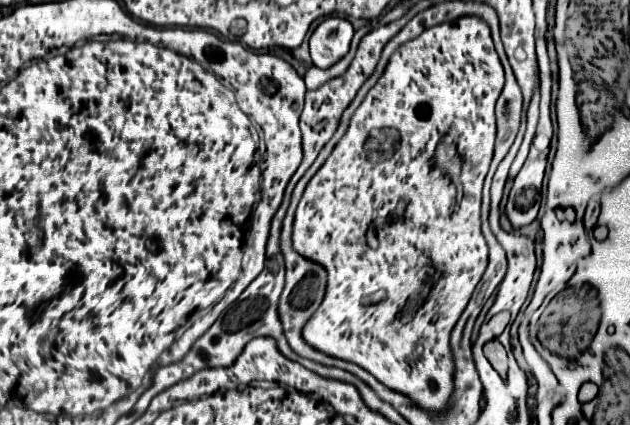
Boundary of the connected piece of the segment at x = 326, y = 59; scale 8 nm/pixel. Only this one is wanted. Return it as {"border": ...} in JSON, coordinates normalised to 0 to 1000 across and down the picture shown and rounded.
{"border":[[[522,40],[497,73],[490,111],[497,153],[519,162],[532,153],[544,129],[551,129],[560,92],[560,64],[551,45]]]}

